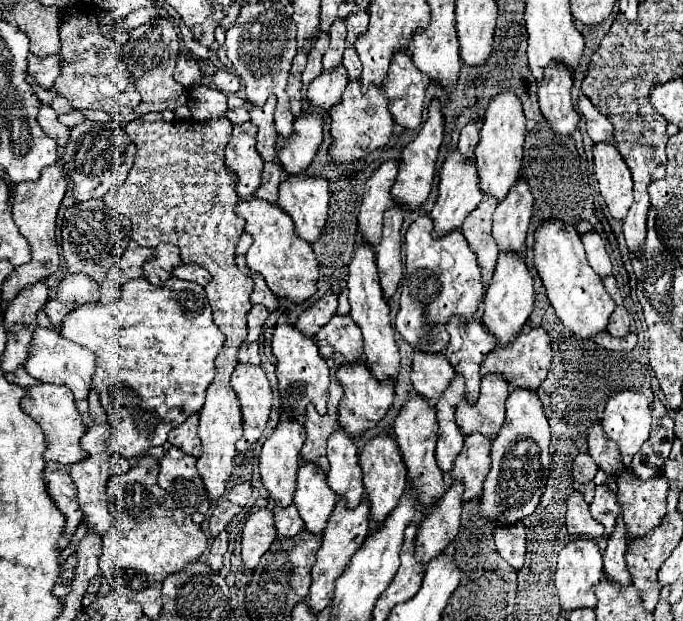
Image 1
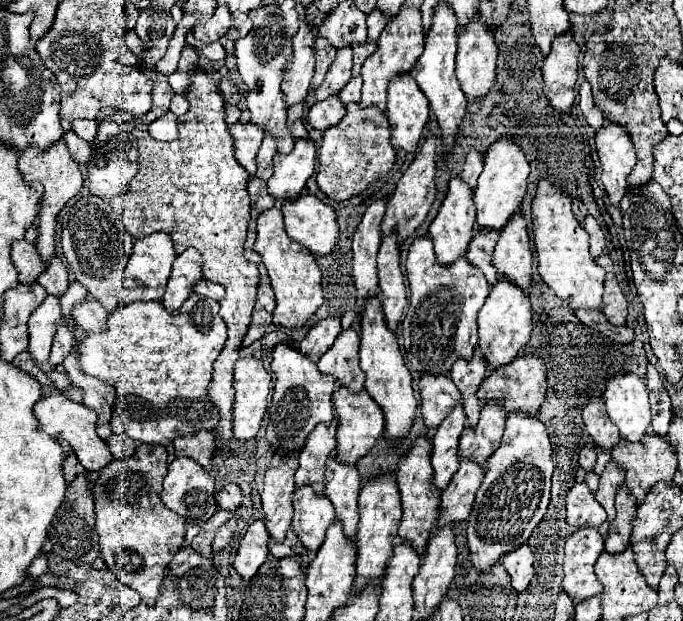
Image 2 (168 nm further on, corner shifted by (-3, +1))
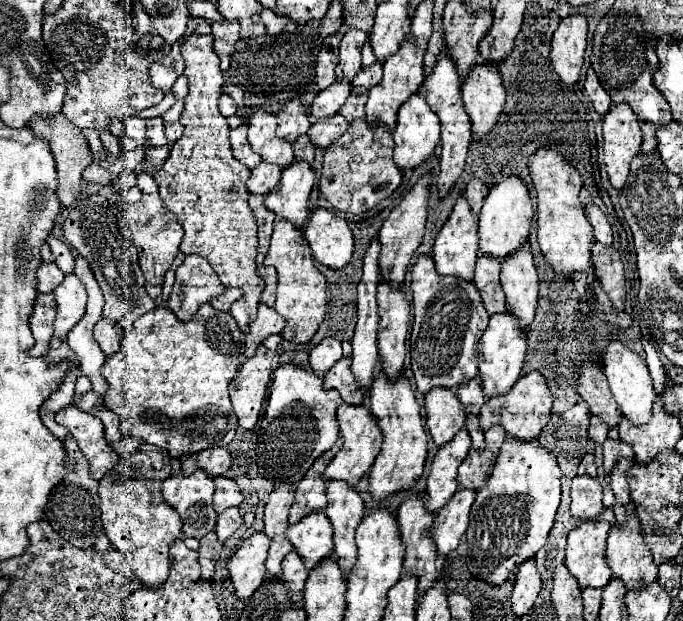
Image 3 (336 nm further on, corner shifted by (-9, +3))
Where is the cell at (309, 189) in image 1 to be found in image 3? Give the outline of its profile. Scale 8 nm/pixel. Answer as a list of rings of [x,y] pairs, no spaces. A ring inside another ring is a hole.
[[[319,208],[311,212],[303,234],[319,264],[333,270],[341,270],[351,262],[353,234],[347,220]]]

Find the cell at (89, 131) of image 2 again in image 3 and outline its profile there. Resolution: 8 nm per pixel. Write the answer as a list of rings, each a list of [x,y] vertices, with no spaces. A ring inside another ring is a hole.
[[[99,132],[99,134],[101,134],[101,142],[103,142],[105,150],[109,152],[109,156],[117,158],[119,156],[119,142],[117,142],[117,138],[111,132]]]

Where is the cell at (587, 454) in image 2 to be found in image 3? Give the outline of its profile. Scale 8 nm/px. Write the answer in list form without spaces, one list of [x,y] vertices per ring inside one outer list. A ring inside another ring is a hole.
[[[591,416],[589,438],[591,438],[593,442],[599,442],[599,444],[603,444],[603,440],[607,440],[607,434],[609,434],[609,426],[607,426],[603,420],[599,420],[597,416]]]

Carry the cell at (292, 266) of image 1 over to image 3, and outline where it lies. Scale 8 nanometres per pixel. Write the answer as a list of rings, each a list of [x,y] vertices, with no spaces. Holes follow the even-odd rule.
[[[285,220],[275,222],[275,230],[271,236],[271,246],[265,256],[265,266],[275,266],[277,270],[277,300],[275,310],[285,318],[283,338],[293,344],[311,342],[319,324],[323,322],[327,300],[325,300],[325,276],[315,268],[311,248],[301,230],[291,228]]]

